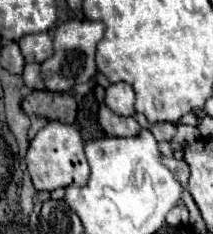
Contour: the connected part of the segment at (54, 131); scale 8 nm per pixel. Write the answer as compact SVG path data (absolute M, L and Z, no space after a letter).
M49 121L29 143L25 159L27 159L27 171L37 191L53 191L59 187L69 187L71 183L81 187L89 179L89 165L83 153L83 139L75 125Z

